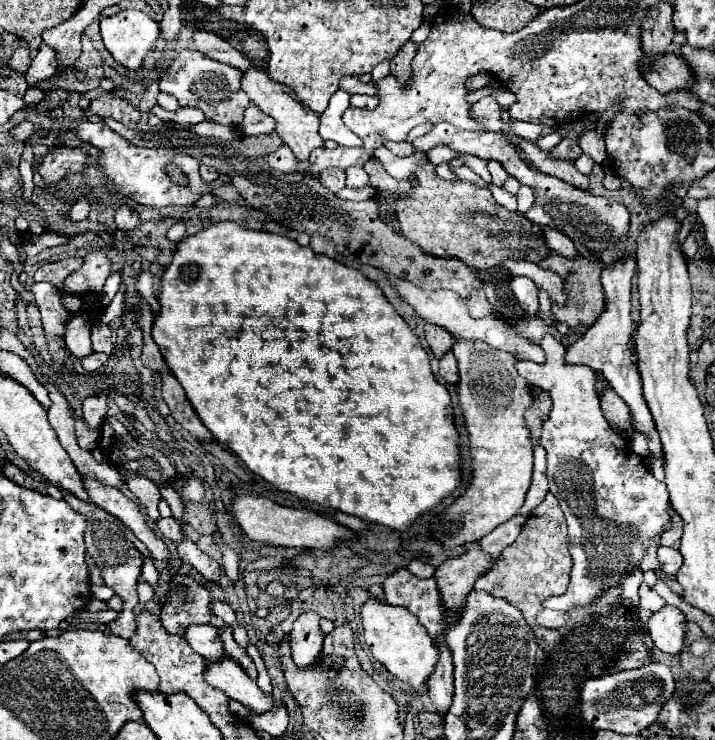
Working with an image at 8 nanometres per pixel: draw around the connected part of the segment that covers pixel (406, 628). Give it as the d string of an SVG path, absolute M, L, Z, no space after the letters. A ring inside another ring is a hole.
M368 600L362 606L362 626L364 626L364 642L372 650L374 658L380 664L384 664L394 678L398 678L400 682L408 684L414 690L422 690L428 684L440 660L440 650L408 610L382 604L378 600Z

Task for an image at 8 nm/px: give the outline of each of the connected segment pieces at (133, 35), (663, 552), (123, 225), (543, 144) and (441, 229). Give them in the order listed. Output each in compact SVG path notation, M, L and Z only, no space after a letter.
M120 10L114 16L102 16L100 18L100 32L104 38L104 44L108 48L108 52L112 54L112 58L122 64L128 70L138 70L144 62L144 58L150 54L150 50L154 48L154 44L160 38L160 28L158 22L154 22L150 16L146 16L140 10Z
M660 546L658 548L658 562L660 562L660 570L674 576L682 566L682 554L678 550L674 550L674 548Z
M126 204L118 206L118 210L116 210L118 230L132 230L132 228L138 226L138 222L140 222L140 216L130 206L126 206Z
M546 134L546 136L540 136L538 140L536 140L536 146L538 148L544 148L544 150L552 150L558 142L560 142L562 138L560 138L560 134Z
M426 164L416 172L410 192L398 198L396 206L398 206L396 220L400 222L400 234L410 242L414 242L418 248L422 248L426 254L436 258L458 258L476 270L488 270L494 266L502 266L504 260L526 260L538 264L542 256L546 258L550 254L550 248L544 240L540 226L530 222L520 212L510 212L504 206L500 206L488 188L480 188L466 180L450 182L438 178L432 164Z

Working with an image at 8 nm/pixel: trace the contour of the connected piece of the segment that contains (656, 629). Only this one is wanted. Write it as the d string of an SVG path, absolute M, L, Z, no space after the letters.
M664 606L648 620L648 634L654 646L668 654L678 654L684 638L684 614L678 608Z

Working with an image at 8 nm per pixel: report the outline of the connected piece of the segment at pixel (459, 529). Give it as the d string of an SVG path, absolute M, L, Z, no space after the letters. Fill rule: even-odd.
M458 340L452 352L460 370L458 400L470 434L474 474L464 496L432 524L432 536L446 548L478 542L492 528L516 516L530 488L534 462L530 428L524 420L524 410L534 404L534 398L528 380L516 372L514 354L500 352L482 340Z

